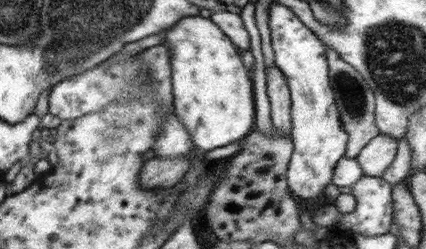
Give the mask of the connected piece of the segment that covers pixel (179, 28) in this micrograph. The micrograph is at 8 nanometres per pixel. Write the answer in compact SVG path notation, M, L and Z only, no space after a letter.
M202 16L182 17L178 23L166 30L164 44L161 45L170 49L175 113L190 132L197 149L212 151L244 139L255 125L256 111L253 80L250 71L244 66L243 52L235 47L212 19Z

